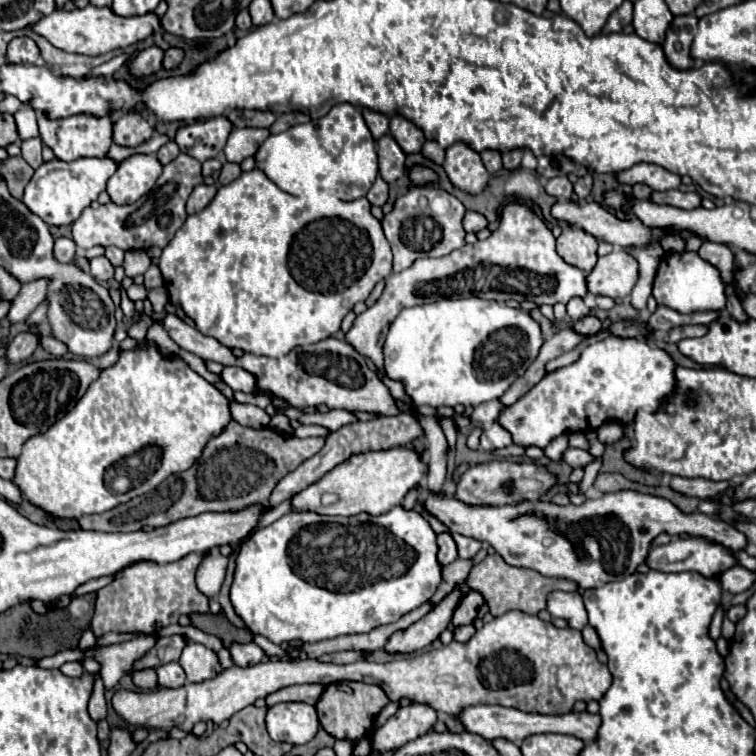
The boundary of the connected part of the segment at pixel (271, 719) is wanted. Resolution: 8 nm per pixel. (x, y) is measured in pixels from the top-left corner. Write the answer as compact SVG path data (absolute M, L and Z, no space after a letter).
M278 703L268 707L266 725L274 741L304 745L318 733L318 713L314 705Z

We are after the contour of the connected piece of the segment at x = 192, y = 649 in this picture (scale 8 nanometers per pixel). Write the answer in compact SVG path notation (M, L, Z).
M188 643L184 647L178 663L184 667L186 677L192 683L202 683L202 681L214 679L222 671L218 655L200 643Z

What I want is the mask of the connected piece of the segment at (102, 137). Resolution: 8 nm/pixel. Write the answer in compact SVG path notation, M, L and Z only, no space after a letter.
M38 113L38 127L42 141L52 147L54 155L62 161L74 161L80 157L104 157L112 145L114 123L110 113L106 117L90 117L80 113L78 117L64 117L62 121L50 121L50 117L42 117L42 113Z

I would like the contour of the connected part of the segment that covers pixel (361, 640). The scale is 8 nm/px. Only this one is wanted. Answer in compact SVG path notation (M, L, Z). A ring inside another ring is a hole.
M424 603L418 609L414 609L412 613L408 613L406 617L398 619L396 623L372 629L370 633L360 633L360 635L342 635L342 637L334 637L334 639L324 639L318 643L308 643L304 645L304 651L308 653L308 657L316 659L324 653L336 653L336 651L360 651L360 653L372 653L384 647L384 643L388 641L388 637L394 631L406 629L408 625L412 625L414 621L422 619L426 613L430 613L430 609L434 607L434 603Z

